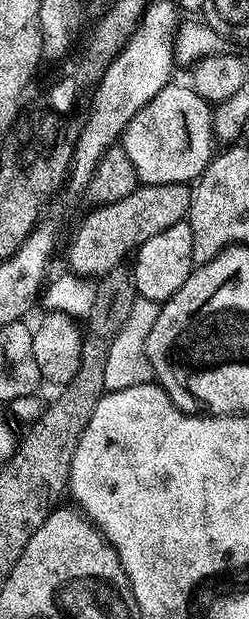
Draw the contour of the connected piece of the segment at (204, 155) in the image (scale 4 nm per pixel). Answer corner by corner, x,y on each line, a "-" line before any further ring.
170,81
127,125
125,132
121,134
119,145
131,159
131,165
135,165
137,178
142,184
154,183
155,185
167,185
168,183
188,183
201,178
205,166
215,154
215,136
213,134
213,112
210,104
206,103
199,93
195,93
192,86
185,87
178,81

